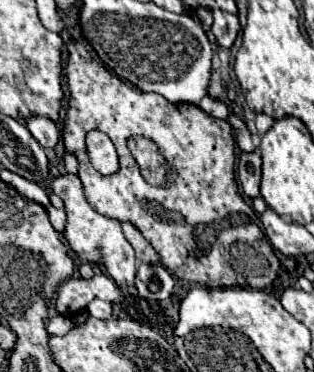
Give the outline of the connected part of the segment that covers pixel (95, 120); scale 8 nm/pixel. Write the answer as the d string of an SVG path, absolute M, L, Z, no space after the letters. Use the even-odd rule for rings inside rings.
M77 39L69 41L65 75L71 91L69 109L63 123L65 149L77 155L79 161L87 161L85 133L91 129L99 129L105 135L109 135L109 139L115 143L120 164L119 171L115 175L101 175L93 167L83 169L79 173L89 205L105 217L113 217L123 223L133 223L159 253L161 263L179 279L195 281L205 287L255 287L255 289L269 287L277 277L279 259L259 227L257 213L239 193L235 181L235 139L229 123L207 115L201 107L193 103L173 105L157 93L145 93L137 89L135 85L111 73L99 61L95 61L91 53L85 49L85 45ZM131 135L145 135L161 147L161 155L169 161L171 167L165 186L153 187L141 177L139 167L133 161L133 155L127 149L127 139Z

